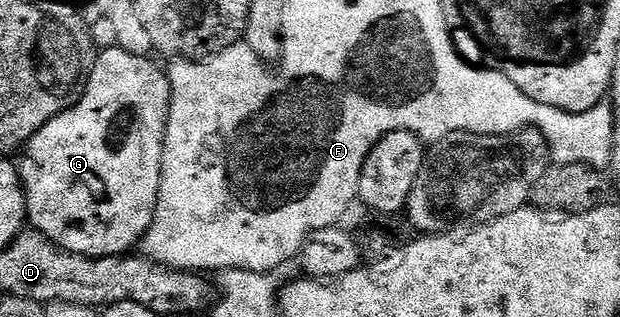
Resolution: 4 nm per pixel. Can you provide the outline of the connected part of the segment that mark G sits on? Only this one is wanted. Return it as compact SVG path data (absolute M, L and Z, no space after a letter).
M114 44L102 49L97 56L91 76L87 80L85 95L70 108L55 116L29 141L23 151L25 159L19 162L21 184L25 188L25 213L32 229L43 232L60 250L72 254L82 254L88 258L115 258L130 253L133 245L140 243L145 233L151 228L151 220L155 216L155 208L159 200L159 184L161 183L161 165L163 164L163 148L165 147L165 129L169 119L169 105L171 104L171 84L169 75L153 63L149 56L135 56L131 52L121 49Z

